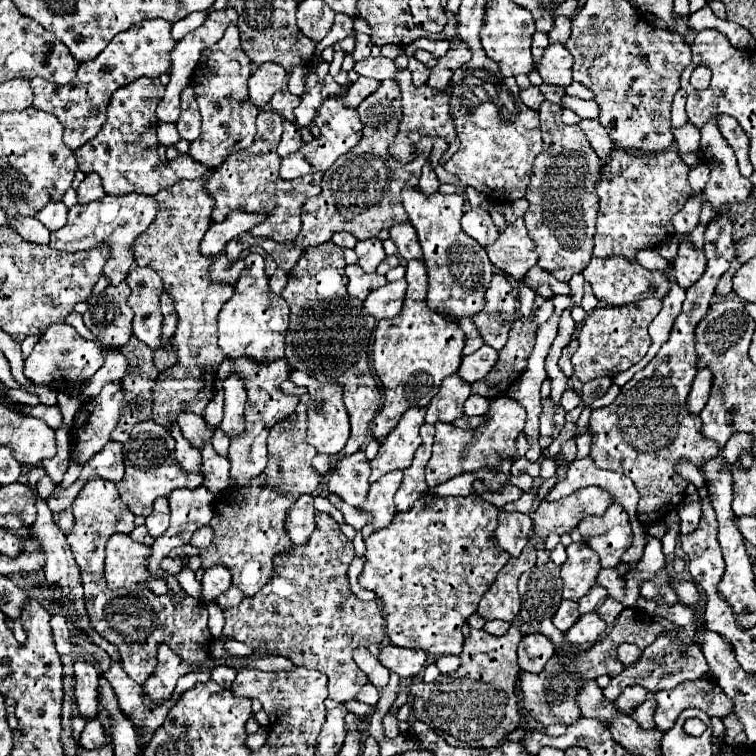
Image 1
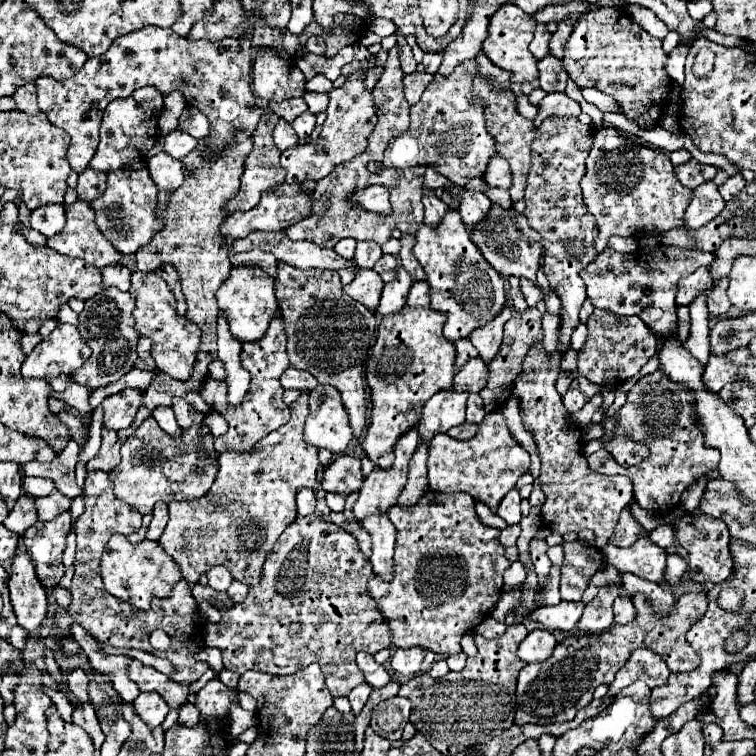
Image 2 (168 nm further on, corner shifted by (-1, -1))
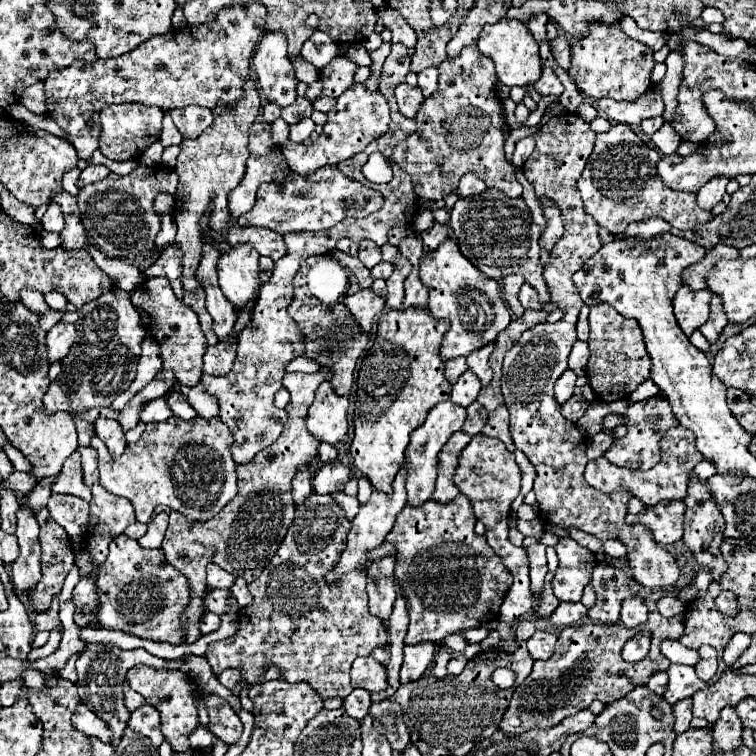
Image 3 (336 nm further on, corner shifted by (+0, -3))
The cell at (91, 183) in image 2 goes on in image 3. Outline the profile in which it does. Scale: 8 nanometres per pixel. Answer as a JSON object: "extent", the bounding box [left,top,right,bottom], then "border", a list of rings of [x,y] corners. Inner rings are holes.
{"extent":[77,164,109,188],"border":[[[89,164],[89,166],[87,166],[87,168],[81,172],[77,186],[79,186],[79,188],[85,188],[85,186],[89,186],[89,184],[95,184],[95,182],[103,180],[107,174],[109,174],[109,168],[105,168],[105,166],[95,166],[95,164]]]}

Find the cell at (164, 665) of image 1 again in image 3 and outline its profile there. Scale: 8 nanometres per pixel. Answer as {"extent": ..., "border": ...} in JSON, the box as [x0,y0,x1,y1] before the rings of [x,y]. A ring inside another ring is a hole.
{"extent":[129,704,163,746],"border":[[[143,704],[141,708],[131,712],[129,718],[129,726],[141,734],[145,734],[147,738],[151,738],[151,742],[155,746],[159,746],[163,742],[163,734],[161,734],[161,718],[157,714],[157,710],[151,704]]]}

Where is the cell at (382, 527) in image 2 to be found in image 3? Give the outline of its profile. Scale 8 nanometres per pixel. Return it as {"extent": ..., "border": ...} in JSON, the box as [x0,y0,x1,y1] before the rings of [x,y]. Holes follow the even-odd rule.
{"extent":[367,556,397,622],"border":[[[395,556],[375,558],[367,568],[369,572],[369,582],[367,582],[369,610],[371,614],[379,616],[383,622],[389,620],[393,602],[397,598],[393,568],[395,568]]]}

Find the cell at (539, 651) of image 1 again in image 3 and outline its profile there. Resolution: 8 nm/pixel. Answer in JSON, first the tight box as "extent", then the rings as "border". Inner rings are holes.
{"extent":[527,630,557,660],"border":[[[537,630],[537,632],[527,640],[527,648],[529,648],[531,658],[533,658],[533,660],[549,660],[551,654],[553,654],[553,648],[555,648],[555,640],[557,640],[555,634]]]}

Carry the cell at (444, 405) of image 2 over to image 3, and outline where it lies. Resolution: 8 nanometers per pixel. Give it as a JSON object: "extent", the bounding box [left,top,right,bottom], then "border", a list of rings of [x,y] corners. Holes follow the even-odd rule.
{"extent":[407,402,465,506],"border":[[[439,402],[433,406],[425,418],[425,422],[413,430],[411,442],[407,446],[407,504],[419,506],[421,502],[429,500],[433,490],[435,490],[435,478],[437,478],[437,454],[443,448],[443,444],[449,440],[449,436],[457,430],[461,430],[465,422],[465,408],[457,406],[455,402]]]}

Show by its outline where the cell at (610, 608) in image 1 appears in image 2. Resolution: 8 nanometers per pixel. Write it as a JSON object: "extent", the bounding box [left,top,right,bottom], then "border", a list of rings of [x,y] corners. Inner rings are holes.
{"extent":[614,594,636,624],"border":[[[622,594],[622,596],[616,598],[616,602],[614,602],[614,616],[616,616],[618,624],[630,624],[634,620],[636,608],[634,608],[630,596]]]}

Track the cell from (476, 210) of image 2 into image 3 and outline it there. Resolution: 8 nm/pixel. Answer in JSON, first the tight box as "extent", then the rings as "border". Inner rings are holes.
{"extent":[457,174,487,198],"border":[[[465,174],[465,176],[461,178],[461,182],[459,182],[457,194],[459,194],[461,198],[471,198],[471,196],[477,196],[477,194],[481,194],[481,192],[485,192],[485,190],[487,190],[485,182],[481,182],[475,174]]]}

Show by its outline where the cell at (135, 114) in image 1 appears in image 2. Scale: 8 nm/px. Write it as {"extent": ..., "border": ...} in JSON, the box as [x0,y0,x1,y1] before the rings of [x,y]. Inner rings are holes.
{"extent":[90,86,162,172],"border":[[[146,86],[136,90],[128,98],[114,100],[106,106],[100,126],[100,144],[90,162],[90,168],[110,172],[124,168],[130,160],[144,160],[146,152],[156,144],[158,138],[158,116],[162,110],[162,94],[154,86]]]}

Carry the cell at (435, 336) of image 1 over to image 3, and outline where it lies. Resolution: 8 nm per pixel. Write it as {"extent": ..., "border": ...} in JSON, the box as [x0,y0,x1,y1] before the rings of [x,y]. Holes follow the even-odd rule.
{"extent":[351,308,451,492],"border":[[[405,308],[401,312],[381,314],[377,324],[379,326],[373,350],[365,354],[357,378],[357,396],[353,414],[355,436],[351,442],[351,456],[355,466],[361,470],[363,476],[371,480],[375,490],[391,492],[391,482],[401,464],[405,462],[405,448],[409,444],[409,434],[417,426],[421,426],[427,410],[431,410],[433,404],[449,400],[451,384],[445,378],[445,364],[439,354],[443,334],[449,330],[449,320],[433,318],[427,308]]]}

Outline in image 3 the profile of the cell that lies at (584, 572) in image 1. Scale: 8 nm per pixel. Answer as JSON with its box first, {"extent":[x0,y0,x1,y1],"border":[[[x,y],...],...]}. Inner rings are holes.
{"extent":[553,538,595,602],"border":[[[561,538],[555,550],[559,556],[559,568],[553,578],[553,592],[559,600],[579,602],[583,588],[591,582],[595,554],[571,538]]]}

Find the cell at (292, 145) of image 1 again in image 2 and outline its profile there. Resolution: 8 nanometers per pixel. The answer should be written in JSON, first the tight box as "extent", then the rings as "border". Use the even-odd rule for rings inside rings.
{"extent":[274,120,298,150],"border":[[[278,120],[276,128],[274,128],[274,142],[280,150],[286,150],[286,148],[292,148],[298,144],[298,136],[294,132],[294,128],[286,122],[286,120]]]}

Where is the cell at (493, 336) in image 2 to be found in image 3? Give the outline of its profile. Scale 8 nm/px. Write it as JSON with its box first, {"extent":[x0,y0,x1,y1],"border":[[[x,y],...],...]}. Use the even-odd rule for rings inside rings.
{"extent":[467,342,495,386],"border":[[[489,342],[485,346],[481,346],[481,350],[473,350],[473,354],[467,356],[467,364],[469,364],[469,370],[473,370],[479,380],[483,382],[483,386],[487,386],[491,382],[491,368],[489,368],[489,356],[495,348],[495,342]]]}

